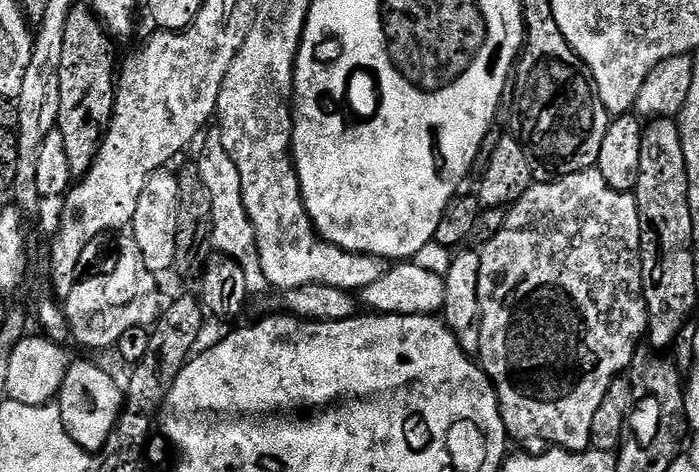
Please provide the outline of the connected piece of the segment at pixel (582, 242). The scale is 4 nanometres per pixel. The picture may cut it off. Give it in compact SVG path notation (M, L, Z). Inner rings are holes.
M565 178L557 180L550 184L536 184L529 187L525 192L524 197L521 200L516 201L507 209L506 215L508 217L504 220L504 225L497 230L492 236L492 241L489 242L485 248L479 249L480 253L480 269L478 270L478 306L480 307L480 319L478 321L480 326L480 351L478 353L478 359L480 364L484 367L484 372L488 375L488 380L492 383L492 388L496 391L496 400L500 403L500 420L504 423L504 428L517 440L520 444L528 450L552 450L548 448L565 448L565 453L568 454L584 454L589 451L592 439L590 438L590 426L594 422L594 413L598 410L598 406L602 406L602 398L606 398L606 394L614 386L615 378L619 372L627 373L631 369L634 361L637 359L638 353L636 353L636 347L639 346L640 340L642 344L642 337L646 332L646 317L644 314L644 306L641 297L637 295L632 288L628 285L628 244L623 240L624 236L624 224L620 221L620 216L616 212L611 212L608 208L603 208L604 200L595 192L592 188L583 188L582 185L576 184L580 182L573 182L571 179Z

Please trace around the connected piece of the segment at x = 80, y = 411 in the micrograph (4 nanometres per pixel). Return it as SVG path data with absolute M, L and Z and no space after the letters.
M73 363L64 375L64 384L61 385L58 393L59 404L58 424L63 435L82 451L96 454L107 442L107 438L120 417L122 392L120 388L116 389L110 381L103 380L94 365Z

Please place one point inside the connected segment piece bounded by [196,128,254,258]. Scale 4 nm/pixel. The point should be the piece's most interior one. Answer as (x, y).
(230, 235)

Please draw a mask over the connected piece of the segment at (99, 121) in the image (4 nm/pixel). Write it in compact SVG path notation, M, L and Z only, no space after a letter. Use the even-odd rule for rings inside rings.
M77 6L72 9L72 12L67 19L66 24L66 32L64 34L65 41L62 44L62 62L59 63L58 66L58 96L59 98L56 100L56 127L55 129L58 131L60 136L62 136L63 142L63 152L65 154L65 158L67 160L68 170L73 179L80 179L80 177L84 176L85 173L92 168L93 160L97 156L97 150L100 148L100 143L103 140L104 133L106 131L106 125L108 121L112 118L113 112L113 102L115 100L115 81L116 81L116 66L112 64L112 58L108 54L108 48L104 45L104 36L106 37L105 31L103 27L99 24L99 21L96 19L95 15L85 7Z

